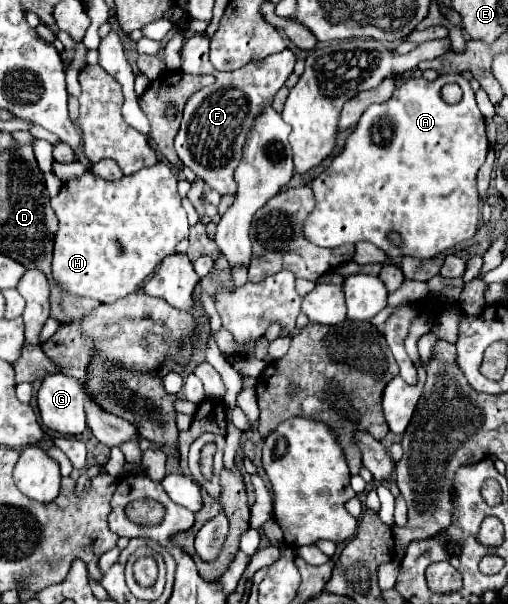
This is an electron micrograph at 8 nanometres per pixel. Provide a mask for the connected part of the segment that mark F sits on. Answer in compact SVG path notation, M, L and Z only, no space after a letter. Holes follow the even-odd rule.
M192 35L184 41L182 53L180 53L184 71L212 73L216 77L216 83L210 87L204 87L202 91L194 93L188 99L174 147L176 147L178 159L184 165L188 165L200 179L204 179L206 185L216 189L220 195L228 195L228 193L234 193L236 189L234 169L240 163L242 145L254 123L254 117L262 113L262 109L272 105L274 95L294 71L296 55L290 49L284 49L282 53L270 55L264 61L256 61L256 63L244 65L242 69L224 73L224 71L214 69L214 65L210 65L209 49L210 39L206 35ZM218 89L224 89L224 91L240 89L242 93L216 93Z

